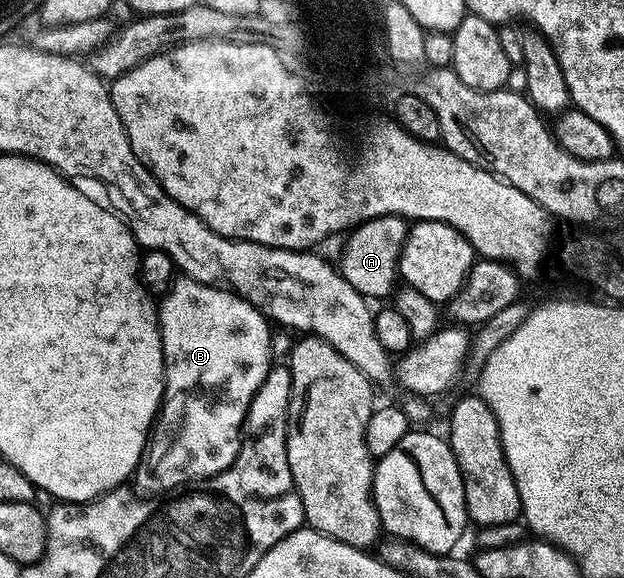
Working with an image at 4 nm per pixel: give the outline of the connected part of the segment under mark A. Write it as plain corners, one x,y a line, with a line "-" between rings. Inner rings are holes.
397,214
371,218
355,227
347,235
348,243
340,254
340,262
338,261
340,275
344,277
346,284
350,284
350,288
354,288
368,300
384,298
388,293
389,297
398,282
400,249
404,247
408,228
409,223

